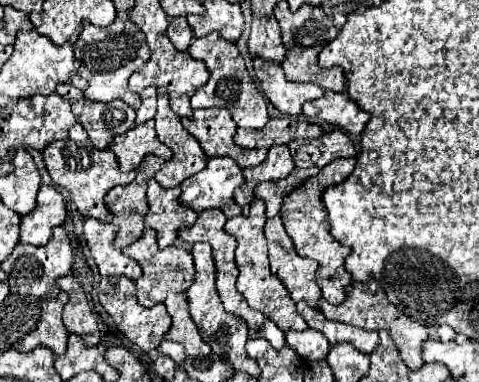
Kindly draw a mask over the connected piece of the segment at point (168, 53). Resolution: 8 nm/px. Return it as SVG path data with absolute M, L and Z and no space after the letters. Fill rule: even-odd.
M161 35L159 39L155 41L147 41L151 51L151 59L131 75L129 79L129 89L133 93L141 93L145 87L165 87L169 91L169 101L171 101L171 109L179 115L179 117L191 117L191 105L189 105L189 99L191 95L203 87L209 79L209 71L205 67L203 61L197 61L193 59L189 53L181 53L173 47L173 43ZM157 40L157 43L155 43Z

